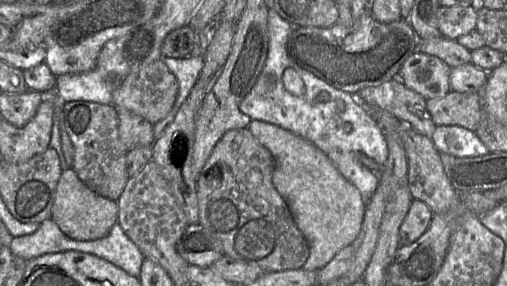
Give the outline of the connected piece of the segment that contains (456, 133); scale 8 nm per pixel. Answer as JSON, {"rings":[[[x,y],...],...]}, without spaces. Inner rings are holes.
{"rings":[[[438,126],[430,136],[439,153],[454,157],[477,157],[491,153],[476,132],[460,126]]]}

